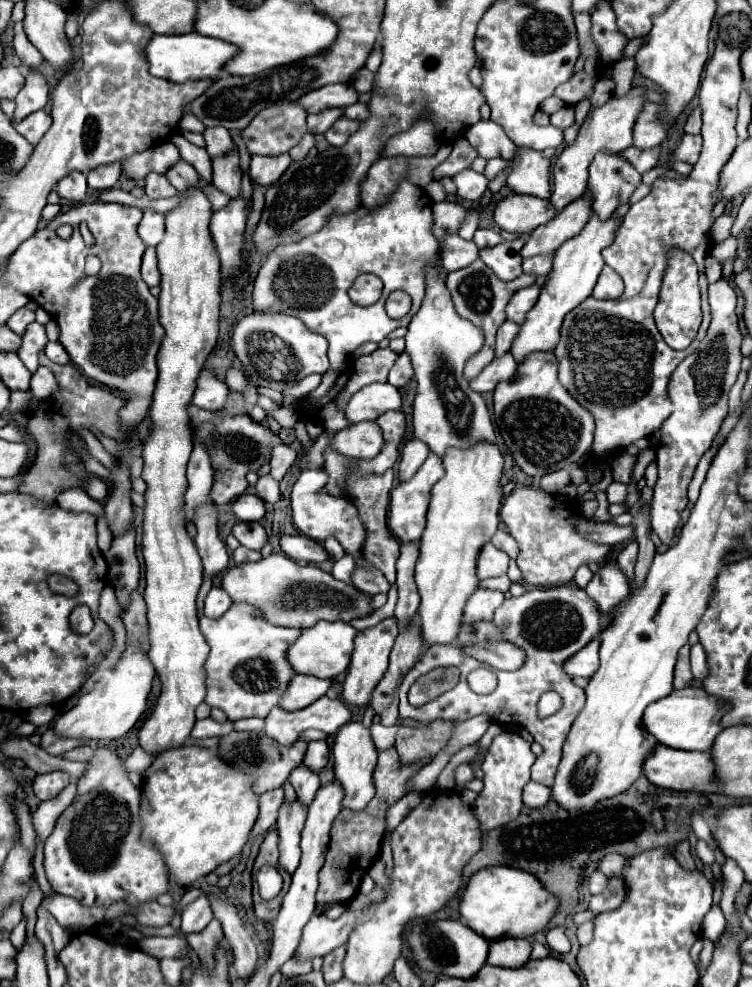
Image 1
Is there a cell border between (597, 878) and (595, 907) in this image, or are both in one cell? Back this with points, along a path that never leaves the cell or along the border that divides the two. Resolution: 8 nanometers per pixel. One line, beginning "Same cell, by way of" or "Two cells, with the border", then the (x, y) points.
Two cells, with the border (590, 896), (597, 895), (598, 893), (603, 893), (603, 890), (607, 888), (609, 878)

